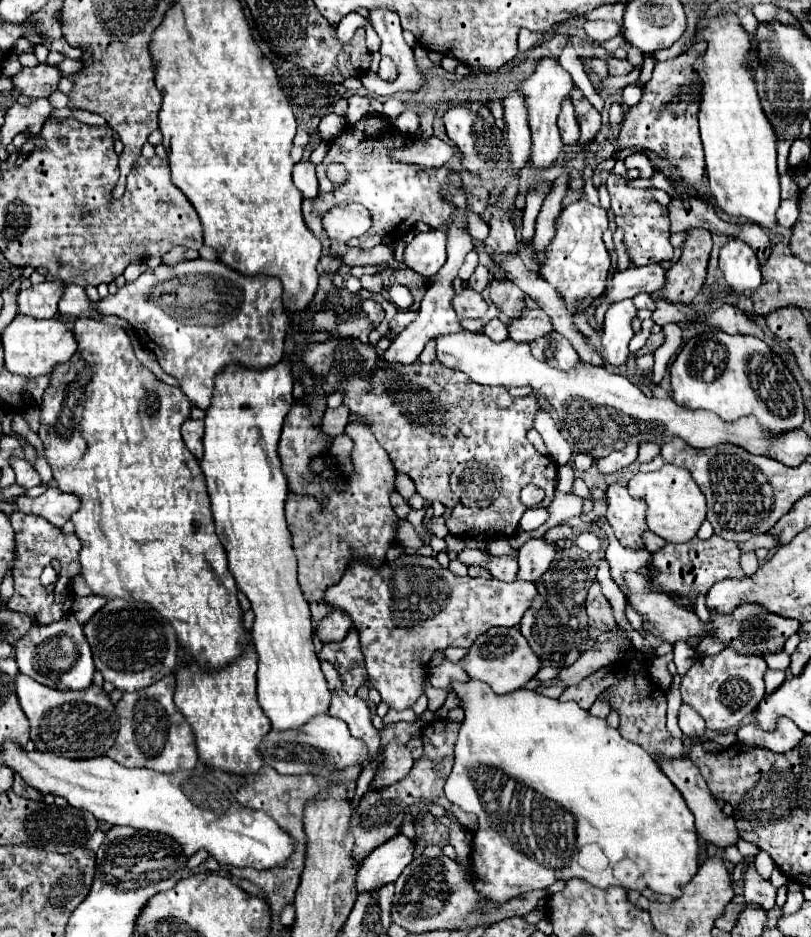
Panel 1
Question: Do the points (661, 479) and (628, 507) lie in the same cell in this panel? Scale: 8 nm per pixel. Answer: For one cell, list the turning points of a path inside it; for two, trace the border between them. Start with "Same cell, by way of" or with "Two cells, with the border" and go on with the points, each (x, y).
Two cells, with the border (628, 486), (628, 490), (631, 494), (631, 497), (634, 497), (638, 500), (643, 500), (646, 503), (646, 522), (649, 526), (649, 530)

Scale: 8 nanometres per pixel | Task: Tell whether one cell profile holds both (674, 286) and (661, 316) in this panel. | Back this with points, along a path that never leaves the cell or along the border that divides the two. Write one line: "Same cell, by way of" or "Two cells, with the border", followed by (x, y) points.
Two cells, with the border (656, 302), (658, 300), (664, 299), (665, 301), (669, 301), (669, 303), (682, 303), (685, 305), (691, 304)

